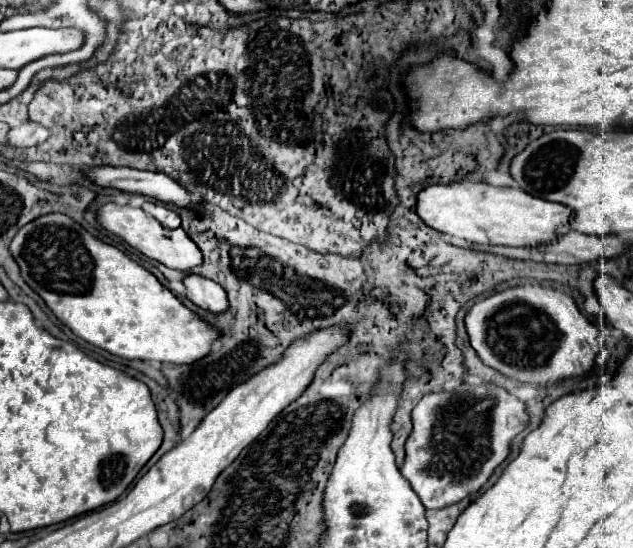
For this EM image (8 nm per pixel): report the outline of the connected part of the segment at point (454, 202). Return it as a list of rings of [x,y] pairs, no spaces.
[[[473,181],[425,187],[417,197],[417,215],[425,225],[469,243],[507,247],[533,247],[549,243],[557,237],[561,227],[567,227],[565,223],[571,219],[571,211],[565,205],[533,197],[517,187],[493,187]]]

